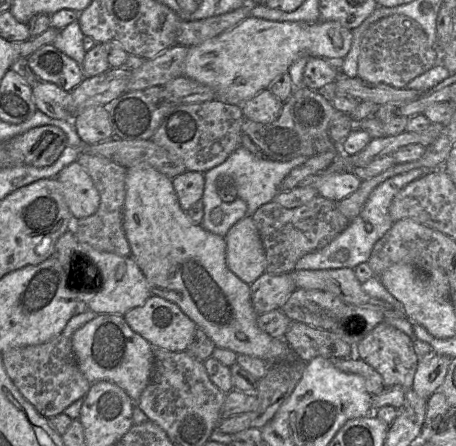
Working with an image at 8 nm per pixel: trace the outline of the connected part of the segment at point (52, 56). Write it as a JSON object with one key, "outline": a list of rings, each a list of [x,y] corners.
{"outline":[[[46,44],[27,57],[28,65],[38,80],[56,84],[72,91],[85,78],[82,65],[57,49]]]}

